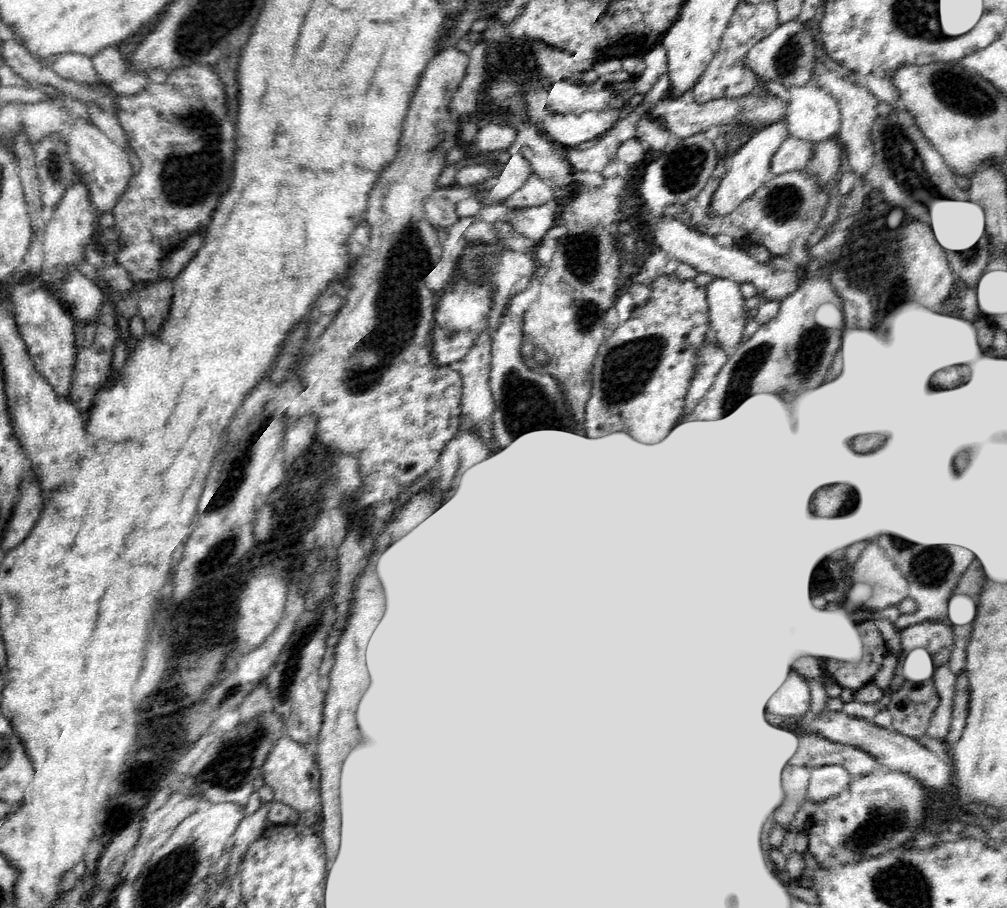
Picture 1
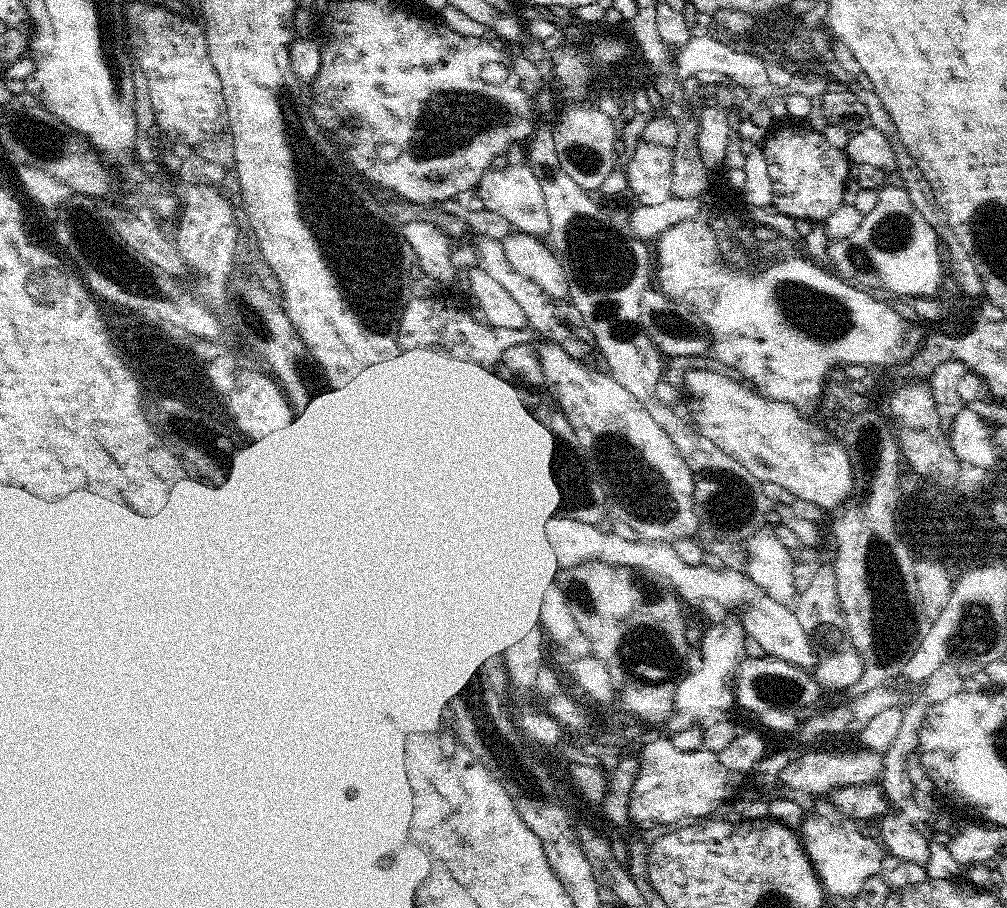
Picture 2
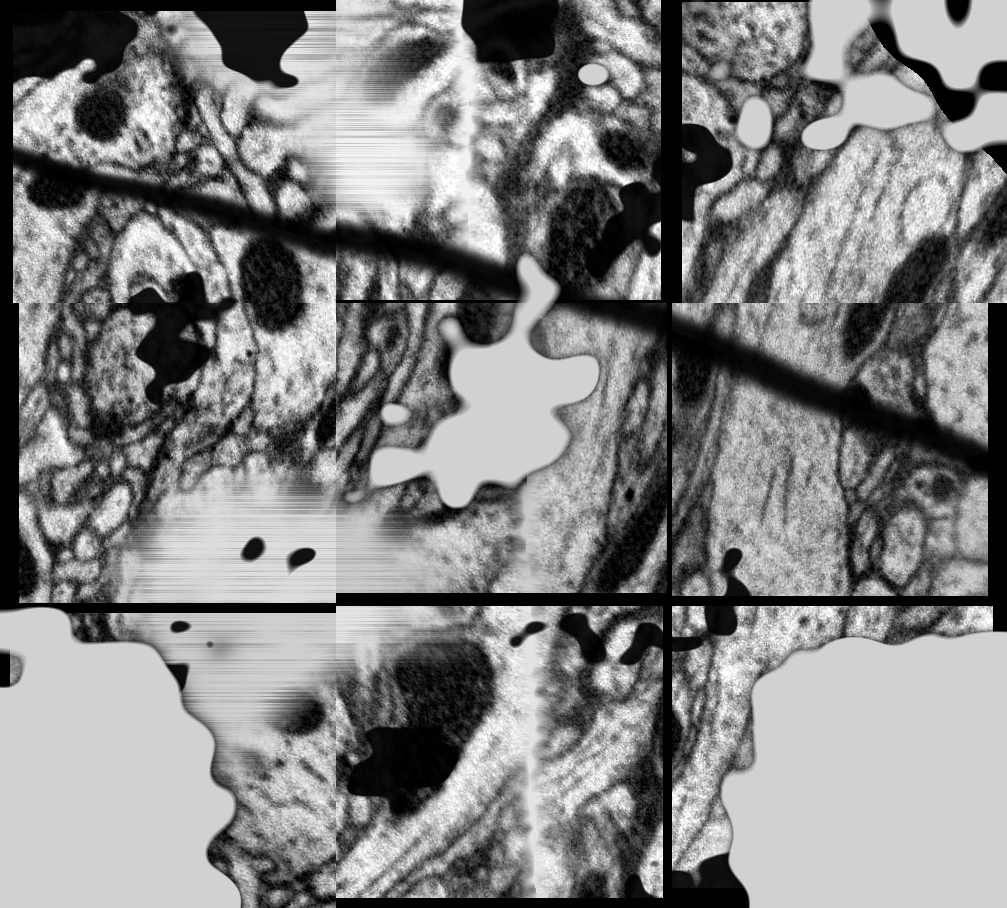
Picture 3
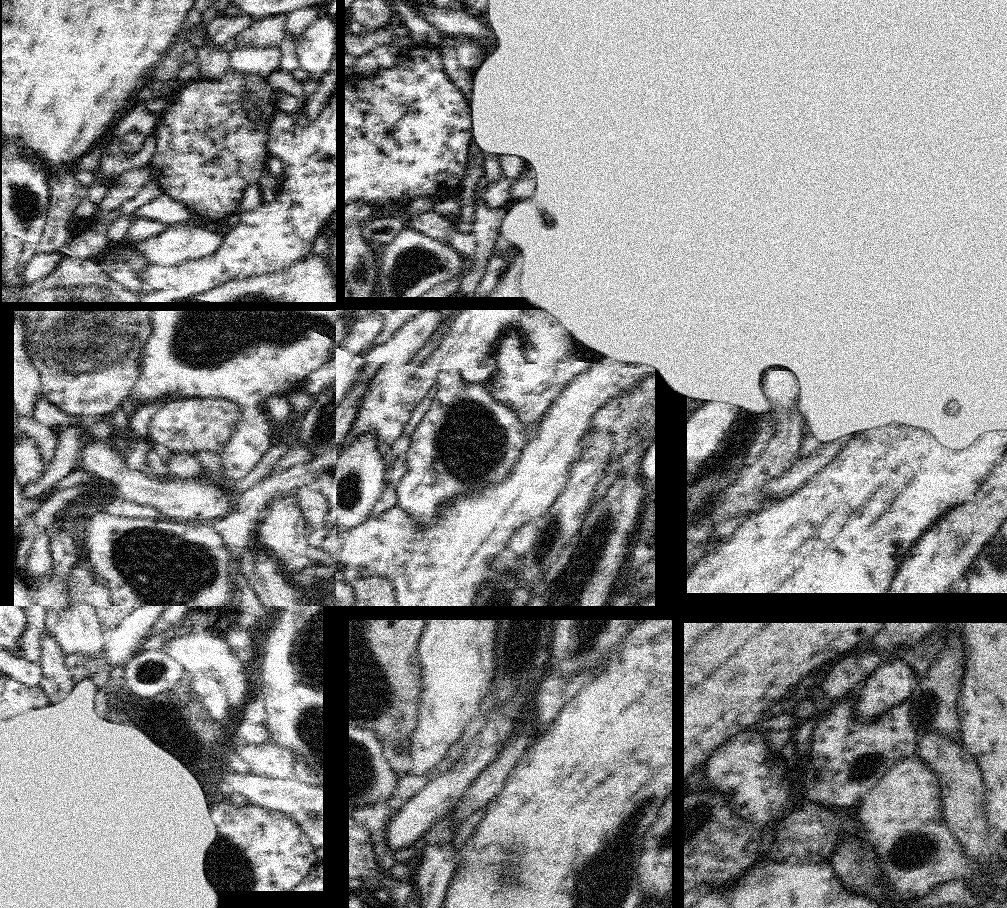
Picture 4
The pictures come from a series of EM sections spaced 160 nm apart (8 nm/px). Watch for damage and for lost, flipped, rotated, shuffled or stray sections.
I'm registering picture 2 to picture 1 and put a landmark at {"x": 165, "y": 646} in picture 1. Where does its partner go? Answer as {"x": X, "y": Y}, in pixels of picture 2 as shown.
{"x": 145, "y": 388}

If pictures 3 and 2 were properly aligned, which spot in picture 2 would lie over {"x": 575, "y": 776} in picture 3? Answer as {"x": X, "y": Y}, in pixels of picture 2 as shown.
{"x": 208, "y": 308}

